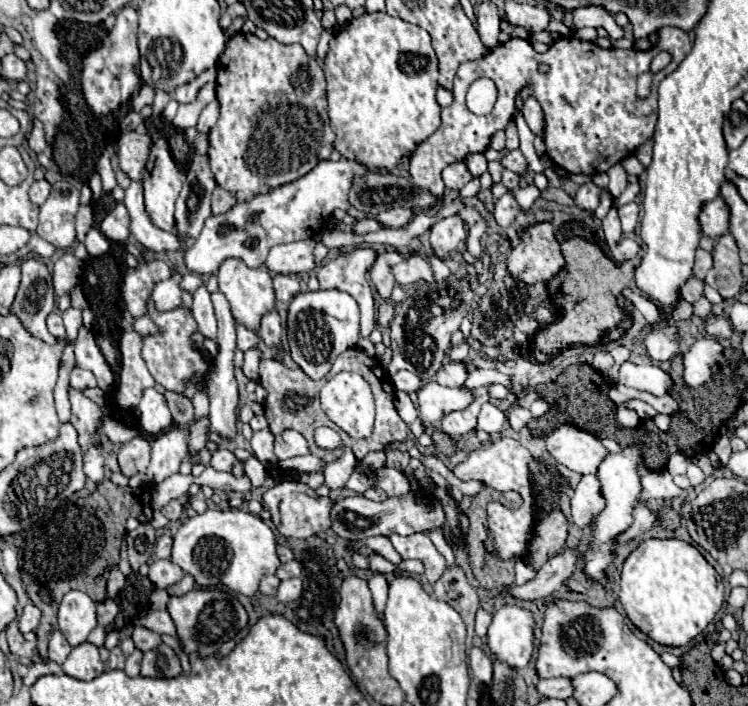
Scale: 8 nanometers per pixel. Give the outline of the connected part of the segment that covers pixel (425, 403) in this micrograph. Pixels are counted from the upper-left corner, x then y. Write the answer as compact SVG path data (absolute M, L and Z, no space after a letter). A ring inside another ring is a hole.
M428 382L418 390L418 416L424 428L436 428L440 418L454 412L464 410L474 400L470 390L462 388L446 388L436 382Z

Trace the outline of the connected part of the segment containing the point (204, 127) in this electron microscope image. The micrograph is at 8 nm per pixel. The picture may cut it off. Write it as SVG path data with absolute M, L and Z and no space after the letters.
M214 100L214 102L210 102L210 104L200 112L200 118L198 118L196 130L202 132L202 134L208 134L210 128L216 124L218 114L220 114L220 106L218 106L218 102Z

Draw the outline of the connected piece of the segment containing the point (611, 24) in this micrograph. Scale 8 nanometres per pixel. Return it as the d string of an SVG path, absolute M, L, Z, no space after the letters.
M584 6L584 8L576 8L573 14L573 35L584 26L594 26L594 28L606 28L610 38L622 38L622 28L616 24L614 14L610 14L606 8L602 6Z

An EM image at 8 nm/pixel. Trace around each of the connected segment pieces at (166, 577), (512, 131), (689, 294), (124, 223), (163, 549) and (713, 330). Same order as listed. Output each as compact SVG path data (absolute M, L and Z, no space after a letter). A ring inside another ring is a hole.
M154 560L148 570L148 578L156 588L168 588L170 584L176 584L184 572L178 566L172 566L170 560Z
M514 120L508 122L508 126L506 126L504 132L506 132L506 148L508 150L516 150L518 148L518 130L516 130Z
M691 278L681 289L682 299L694 304L704 295L704 282L697 278Z
M116 204L116 208L102 220L100 232L118 244L128 242L128 210L124 210L124 204Z
M168 534L160 536L156 542L156 558L170 558L170 550L172 550L172 538Z
M710 316L706 320L706 332L708 332L708 336L714 336L714 338L730 338L732 336L730 322L726 322L722 316Z

